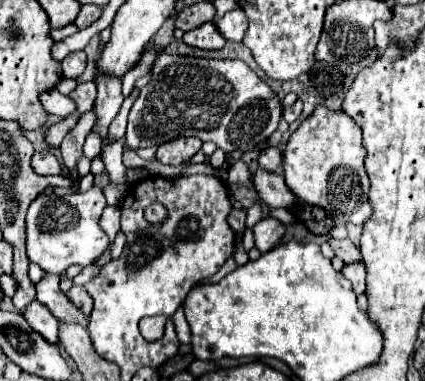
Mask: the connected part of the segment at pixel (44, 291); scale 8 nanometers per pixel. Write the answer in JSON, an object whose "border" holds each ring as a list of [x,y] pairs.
{"border":[[[45,274],[37,282],[37,300],[45,304],[59,320],[77,322],[81,326],[87,326],[87,318],[67,300],[67,296],[59,290],[59,276]]]}

